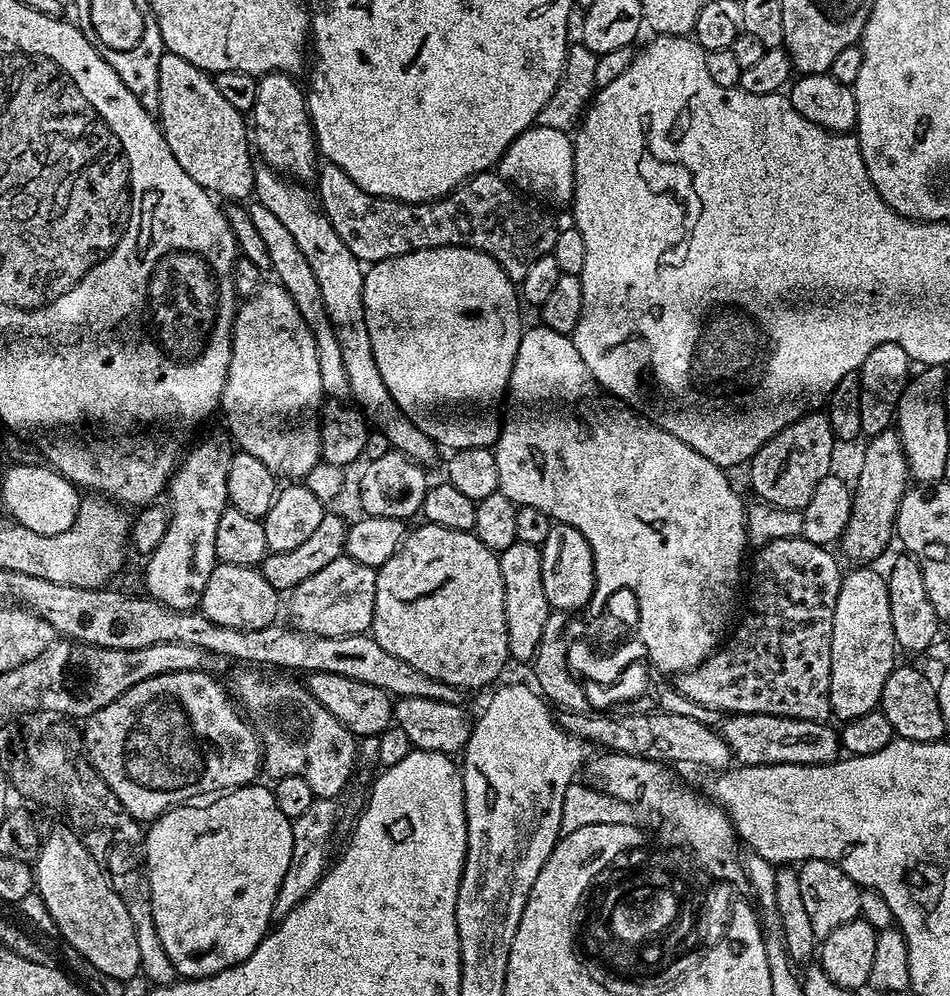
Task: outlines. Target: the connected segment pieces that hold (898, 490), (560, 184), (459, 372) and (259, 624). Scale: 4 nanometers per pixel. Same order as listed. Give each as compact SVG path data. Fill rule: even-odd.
M888 429L866 444L864 465L853 489L850 522L840 539L845 556L854 564L873 563L892 542L898 506L908 489L910 477L897 431Z
M536 124L520 134L504 151L496 172L523 195L530 194L554 204L567 205L573 196L574 148L573 139L567 131Z
M446 246L445 248L427 248L414 250L410 254L402 254L394 258L380 260L371 265L364 273L362 286L362 302L364 303L364 317L366 330L370 334L370 346L374 352L374 362L378 366L378 374L382 374L382 382L386 382L386 390L394 398L397 406L406 413L412 421L438 446L444 444L448 450L457 448L492 448L496 437L500 434L501 421L492 416L467 416L464 413L464 404L477 404L480 408L488 408L505 399L508 391L508 378L518 352L518 342L522 331L520 324L520 308L522 301L518 295L517 285L504 273L502 266L490 258L490 254L479 252L473 248L459 248Z
M217 563L216 569L210 574L210 582L206 582L206 590L202 594L198 608L210 622L218 626L230 626L234 630L258 630L275 623L278 612L279 593L270 586L266 578L261 575L259 567L230 566Z

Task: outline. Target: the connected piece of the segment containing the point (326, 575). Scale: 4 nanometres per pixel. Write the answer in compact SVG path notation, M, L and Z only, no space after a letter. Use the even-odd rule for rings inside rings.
M340 555L323 570L291 589L288 600L289 623L295 630L320 637L359 636L371 629L376 571Z

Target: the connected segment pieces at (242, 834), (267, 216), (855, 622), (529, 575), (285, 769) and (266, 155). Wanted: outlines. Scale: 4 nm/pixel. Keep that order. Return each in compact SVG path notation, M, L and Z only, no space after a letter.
M260 782L246 784L242 788L233 788L231 792L217 795L207 802L189 802L179 808L171 808L163 812L156 820L147 825L148 833L142 836L142 867L146 881L148 900L152 904L152 917L154 926L158 930L158 938L162 938L162 946L166 954L170 954L170 962L176 967L177 973L184 978L198 976L213 976L227 968L233 968L235 964L242 964L250 954L262 942L262 938L268 935L270 925L273 923L272 907L275 904L276 895L282 880L290 866L290 854L293 847L293 835L291 833L292 821L278 810L278 802L274 798L272 788L263 788Z
M253 203L248 208L248 214L262 238L266 251L270 254L271 275L294 298L294 306L298 306L298 314L306 322L306 326L312 331L312 337L316 343L318 354L318 374L322 376L324 395L328 398L340 398L348 392L348 379L346 378L346 366L342 366L342 350L338 347L338 338L334 338L334 330L330 326L330 318L326 314L326 306L322 302L322 290L318 290L318 281L314 278L314 270L310 270L310 262L306 262L306 254L298 250L298 242L288 231L286 226L278 222L277 215L270 214L264 206Z
M856 566L853 572L845 571L840 582L838 602L834 606L834 626L830 642L830 706L832 716L847 722L867 712L877 711L882 698L882 686L897 667L898 649L894 638L894 626L890 622L890 598L888 582L872 566Z
M517 542L499 553L502 586L504 587L504 613L506 614L506 634L508 635L508 655L513 661L531 661L536 655L538 642L542 636L542 626L546 624L550 607L542 588L541 549L535 544Z
M248 666L241 669L232 676L230 692L260 738L263 771L269 772L272 778L302 778L306 786L310 786L313 797L339 797L352 774L352 764L354 768L358 760L357 737L349 728L342 726L330 710L322 707L303 683L295 684L284 674L269 674Z
M267 72L257 79L258 94L254 94L250 113L250 136L259 159L261 156L267 167L288 178L311 177L318 168L316 135L308 117L305 89L292 80L295 79L286 72Z

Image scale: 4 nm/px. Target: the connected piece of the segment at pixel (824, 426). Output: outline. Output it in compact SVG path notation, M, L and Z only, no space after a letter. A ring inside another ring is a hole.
M817 410L798 418L786 426L774 438L770 438L760 447L758 454L752 457L752 488L759 499L775 508L785 508L791 512L800 512L810 502L818 482L829 475L830 454L836 442L832 424L823 411Z

